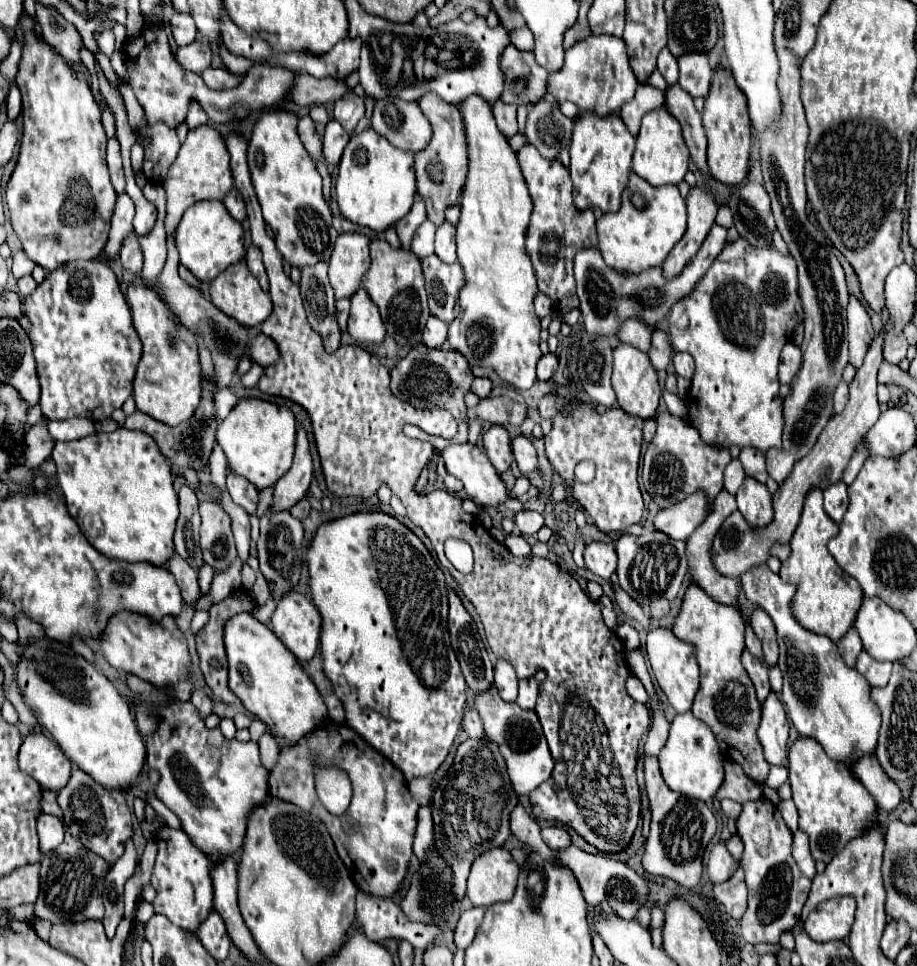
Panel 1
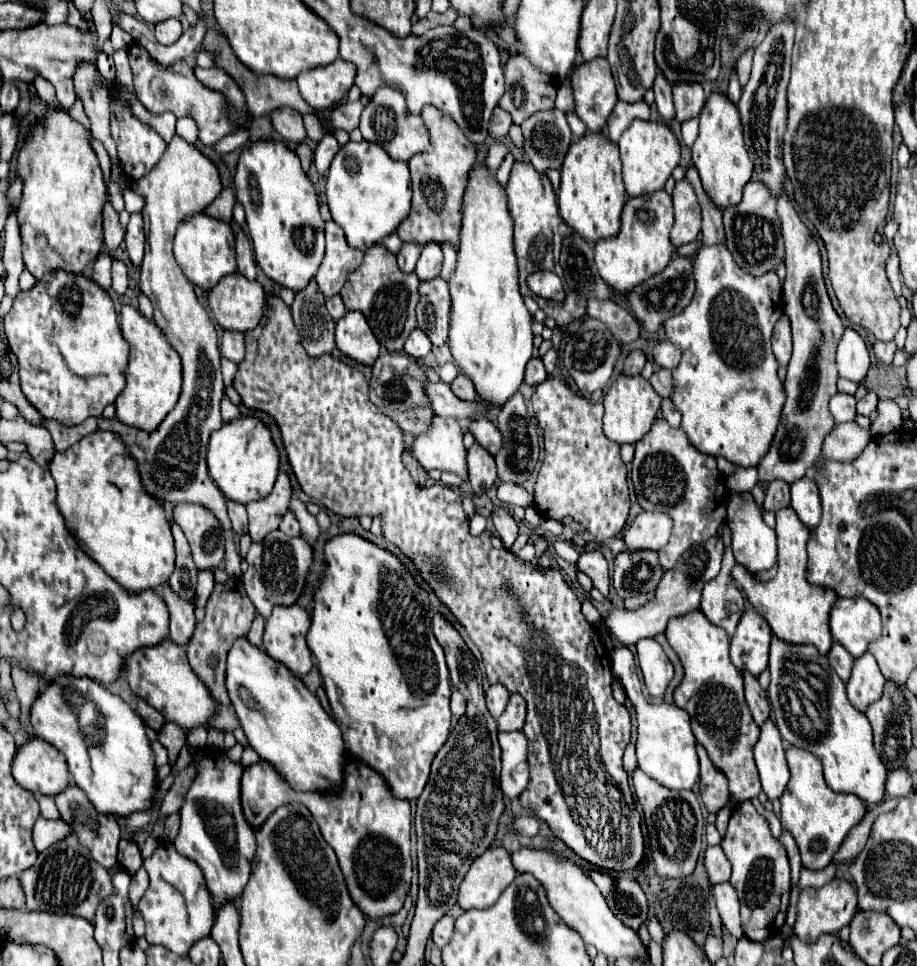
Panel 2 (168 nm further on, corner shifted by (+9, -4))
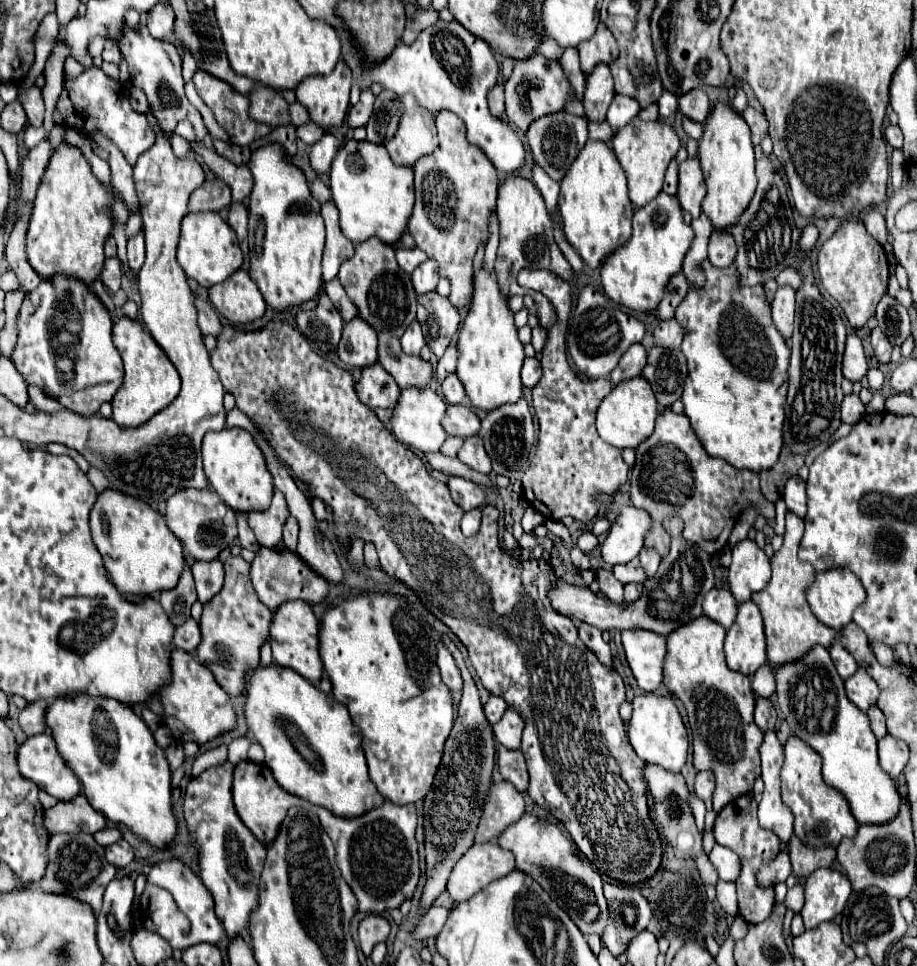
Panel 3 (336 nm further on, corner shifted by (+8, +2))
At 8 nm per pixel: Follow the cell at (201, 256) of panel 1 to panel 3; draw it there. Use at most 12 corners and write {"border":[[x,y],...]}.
{"border":[[217,212],[187,214],[177,262],[203,288],[241,268]]}

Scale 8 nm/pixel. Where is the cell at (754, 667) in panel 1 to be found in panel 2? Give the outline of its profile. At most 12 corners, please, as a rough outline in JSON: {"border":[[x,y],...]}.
{"border":[[744,672],[746,702],[756,724],[770,718],[766,692],[754,676]]}

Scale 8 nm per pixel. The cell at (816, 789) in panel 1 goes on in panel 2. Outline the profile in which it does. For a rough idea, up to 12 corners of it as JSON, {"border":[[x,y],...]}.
{"border":[[790,746],[780,820],[802,866],[822,870],[866,806],[832,792],[820,760]]}

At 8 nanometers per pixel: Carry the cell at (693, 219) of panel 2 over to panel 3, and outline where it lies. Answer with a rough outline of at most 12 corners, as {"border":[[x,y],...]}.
{"border":[[697,158],[679,164],[677,198],[691,218],[701,216],[705,180]]}

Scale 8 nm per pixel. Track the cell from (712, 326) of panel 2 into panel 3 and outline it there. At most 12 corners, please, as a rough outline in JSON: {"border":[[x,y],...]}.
{"border":[[699,270],[681,396],[713,458],[777,462],[791,350],[761,284]]}

